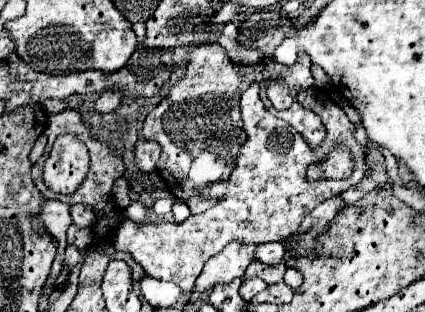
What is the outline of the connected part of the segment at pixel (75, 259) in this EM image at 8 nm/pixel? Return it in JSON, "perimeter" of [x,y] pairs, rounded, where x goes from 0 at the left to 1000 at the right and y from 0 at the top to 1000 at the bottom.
{"perimeter":[[[155,785],[151,798],[151,856],[160,856],[160,875],[188,843],[193,817],[188,817],[188,798],[174,792],[174,785]]]}

